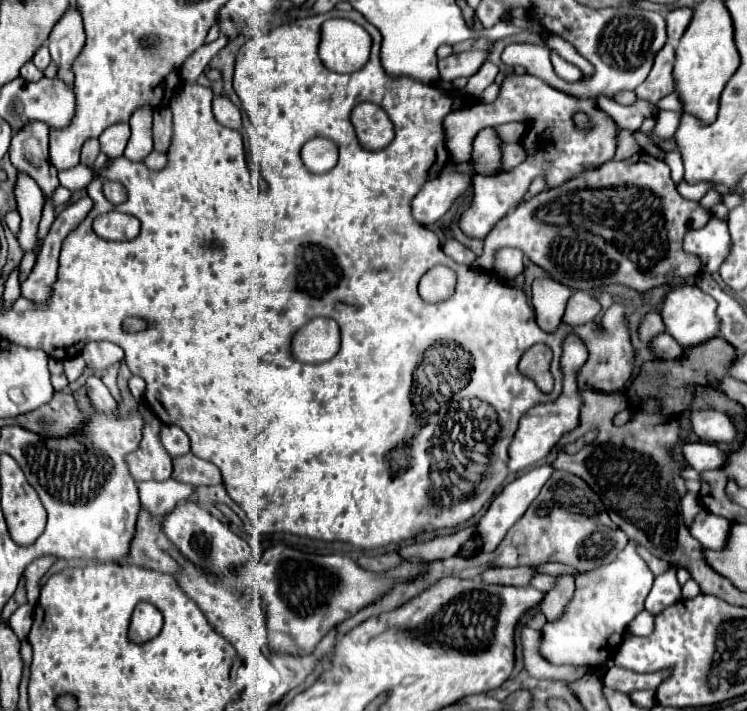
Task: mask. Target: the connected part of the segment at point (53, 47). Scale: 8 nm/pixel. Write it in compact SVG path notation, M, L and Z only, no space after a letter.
M71 2L67 12L53 26L47 38L51 60L59 66L57 76L65 78L65 82L73 82L73 72L69 70L69 66L73 64L73 58L77 58L77 54L81 52L83 44L85 44L85 32L83 32L81 12L77 4Z

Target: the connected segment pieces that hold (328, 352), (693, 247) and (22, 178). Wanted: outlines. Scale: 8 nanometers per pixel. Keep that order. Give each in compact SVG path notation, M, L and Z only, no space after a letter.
M315 318L293 340L293 356L303 362L327 362L339 352L339 326L329 318Z
M713 216L701 230L691 230L683 242L685 252L693 252L701 258L703 272L713 274L719 270L725 254L729 254L729 228L727 222Z
M19 174L17 186L17 210L21 214L21 232L19 232L19 246L23 252L39 250L39 238L37 238L37 224L41 220L43 210L43 192L39 190L37 182L29 178L27 174Z

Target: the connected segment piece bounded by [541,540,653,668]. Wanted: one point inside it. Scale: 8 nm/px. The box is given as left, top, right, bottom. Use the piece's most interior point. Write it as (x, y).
(607, 599)

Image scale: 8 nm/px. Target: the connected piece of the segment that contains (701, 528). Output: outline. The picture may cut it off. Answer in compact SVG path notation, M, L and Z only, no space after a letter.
M701 510L697 514L697 522L693 522L693 526L689 530L691 530L691 536L697 538L705 548L723 550L727 544L727 538L729 538L731 522L727 522L721 516L715 516L707 510Z

